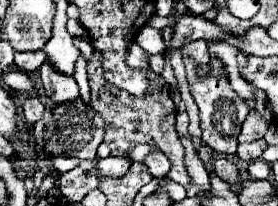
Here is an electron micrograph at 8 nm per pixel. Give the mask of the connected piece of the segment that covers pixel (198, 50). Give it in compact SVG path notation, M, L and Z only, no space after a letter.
M194 40L194 42L188 42L184 48L182 48L182 54L184 56L192 56L194 60L200 60L202 62L208 62L208 44L204 40Z

